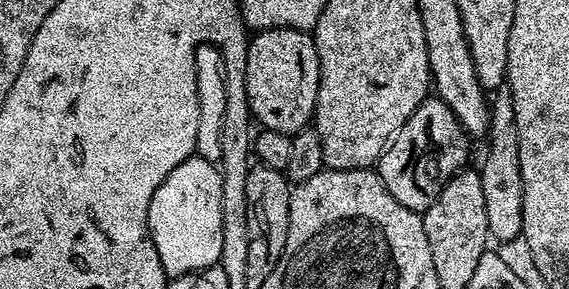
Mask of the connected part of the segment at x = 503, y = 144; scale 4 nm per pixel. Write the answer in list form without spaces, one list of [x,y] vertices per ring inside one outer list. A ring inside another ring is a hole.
[[[509,88],[493,94],[490,106],[490,128],[486,158],[480,164],[484,183],[484,208],[488,215],[488,231],[493,240],[503,243],[521,237],[524,223],[524,183],[520,179],[520,139],[516,135],[516,111]]]

